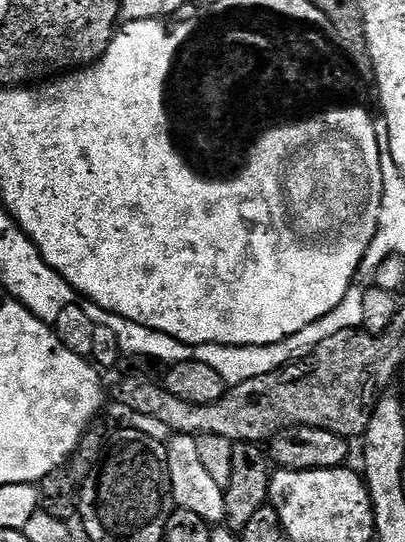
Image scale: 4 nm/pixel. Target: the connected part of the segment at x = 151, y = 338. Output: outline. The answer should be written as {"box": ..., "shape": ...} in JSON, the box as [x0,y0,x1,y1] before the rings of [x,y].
{"box":[84,302,333,385],"shape":[[[86,302],[84,308],[87,316],[91,317],[91,321],[96,325],[106,326],[115,333],[122,356],[142,355],[145,359],[158,359],[159,362],[165,363],[164,365],[182,363],[188,359],[203,361],[203,365],[211,365],[211,369],[215,369],[215,373],[219,373],[219,377],[223,377],[223,381],[227,385],[251,381],[251,377],[263,377],[267,373],[275,373],[280,367],[286,367],[294,359],[301,358],[307,350],[307,345],[312,345],[319,341],[327,341],[327,337],[331,337],[329,331],[333,331],[333,314],[327,313],[327,317],[307,325],[307,329],[299,329],[299,333],[295,333],[275,345],[224,347],[223,345],[212,343],[211,345],[199,345],[192,348],[189,344],[179,341],[175,337],[167,337],[167,333],[159,333],[155,329],[147,329],[135,321],[127,321],[127,317],[113,315],[94,303]]]}

